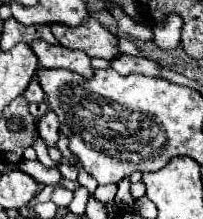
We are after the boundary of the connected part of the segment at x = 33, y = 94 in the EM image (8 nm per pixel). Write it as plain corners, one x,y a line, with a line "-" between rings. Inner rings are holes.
33,78
27,86
27,90
23,92
23,96
27,98
27,102
43,102
45,94
41,94
41,86
37,86
37,78

